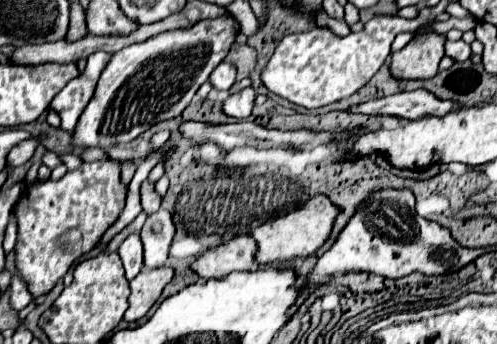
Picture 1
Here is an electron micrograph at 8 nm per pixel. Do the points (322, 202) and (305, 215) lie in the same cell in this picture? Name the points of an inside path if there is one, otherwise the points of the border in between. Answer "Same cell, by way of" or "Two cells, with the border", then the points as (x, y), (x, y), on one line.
Same cell, by way of (315, 211)

